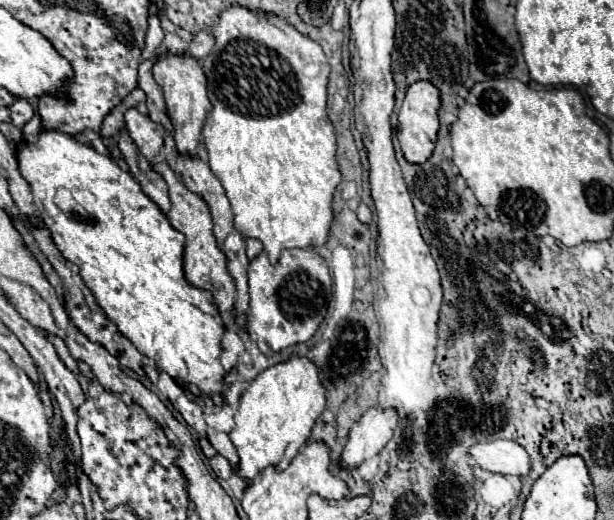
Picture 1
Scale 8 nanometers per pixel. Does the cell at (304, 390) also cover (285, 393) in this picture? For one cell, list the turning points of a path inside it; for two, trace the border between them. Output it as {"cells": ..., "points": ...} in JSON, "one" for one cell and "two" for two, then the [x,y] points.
{"cells":"one","points":[[289,394]]}

